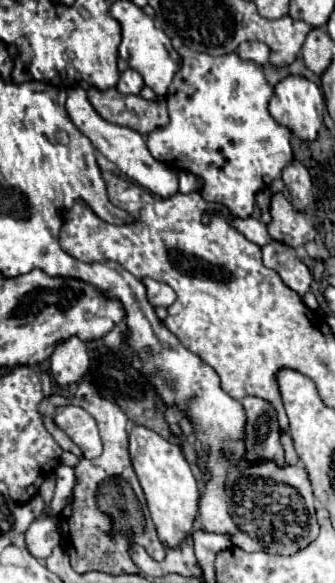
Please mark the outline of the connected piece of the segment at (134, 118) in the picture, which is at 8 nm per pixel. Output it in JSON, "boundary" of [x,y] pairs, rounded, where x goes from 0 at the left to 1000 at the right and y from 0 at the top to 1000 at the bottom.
{"boundary":[[[266,151],[266,175],[307,206],[388,218],[433,233],[504,209],[490,166],[442,173],[418,165],[367,163],[343,151],[313,158]]]}

